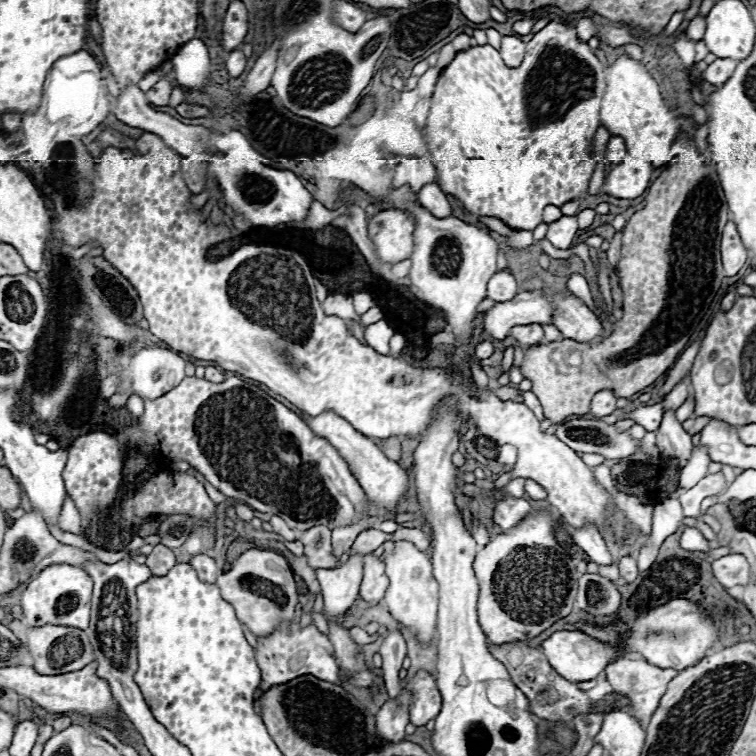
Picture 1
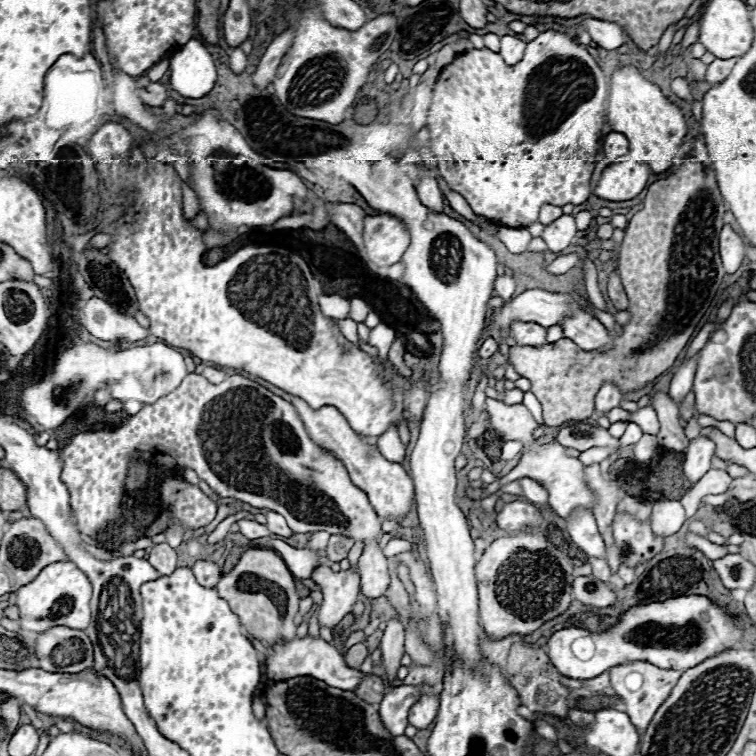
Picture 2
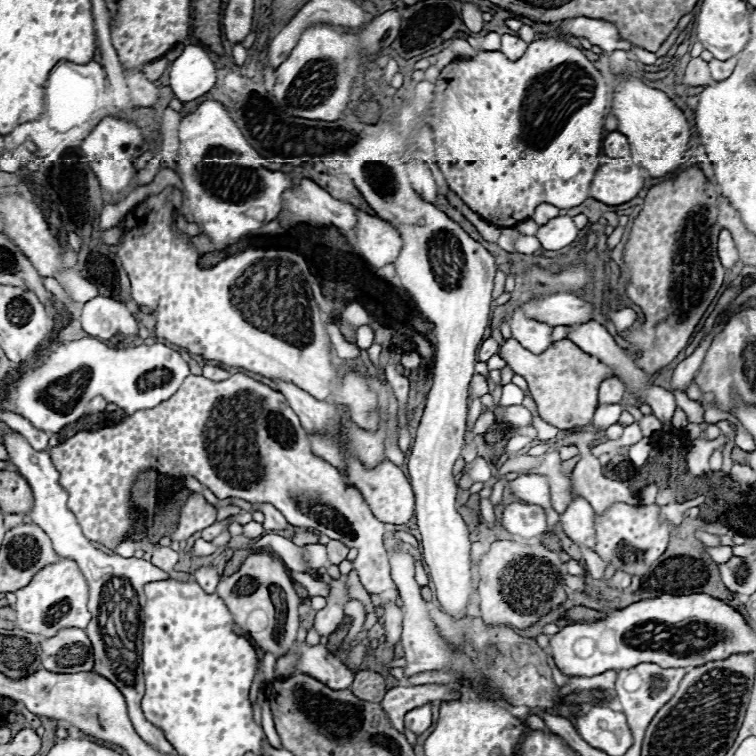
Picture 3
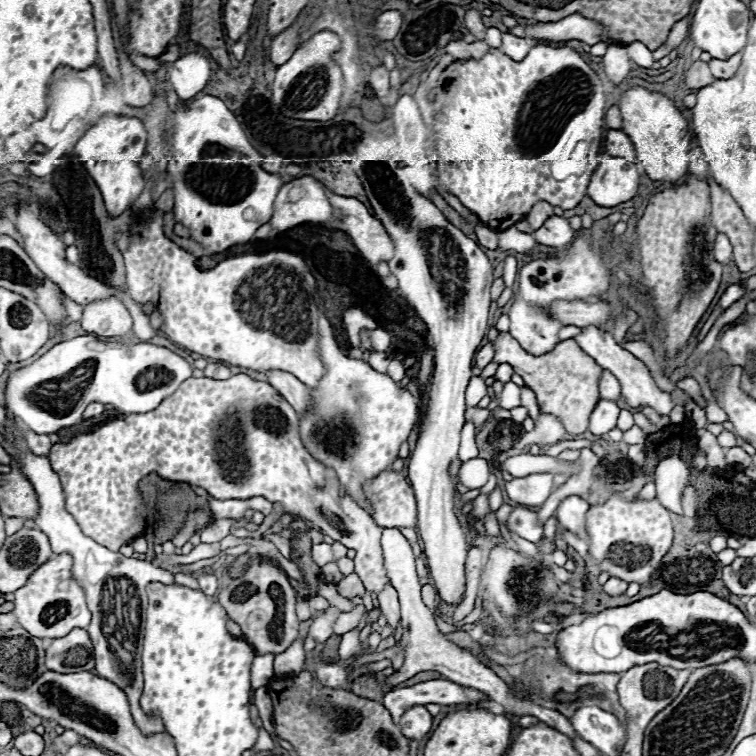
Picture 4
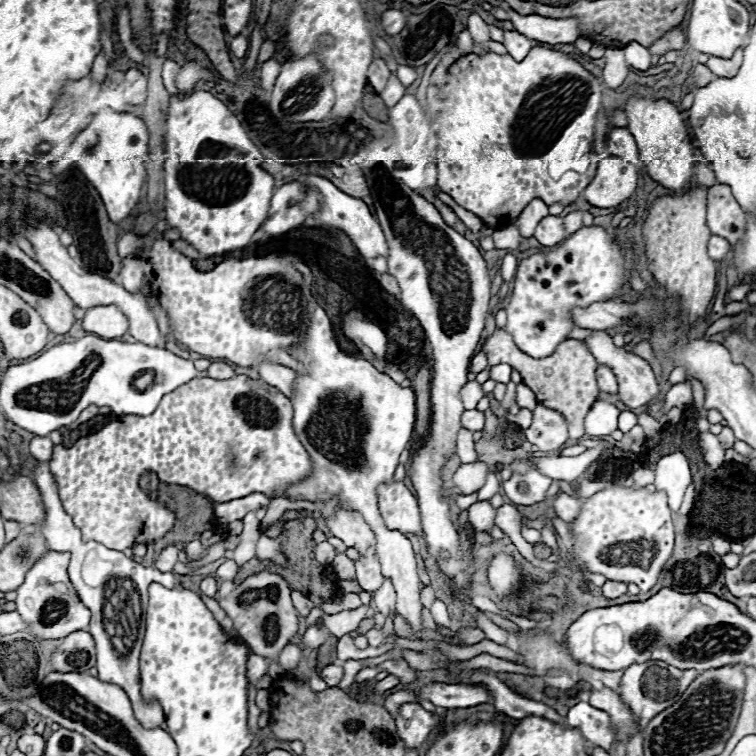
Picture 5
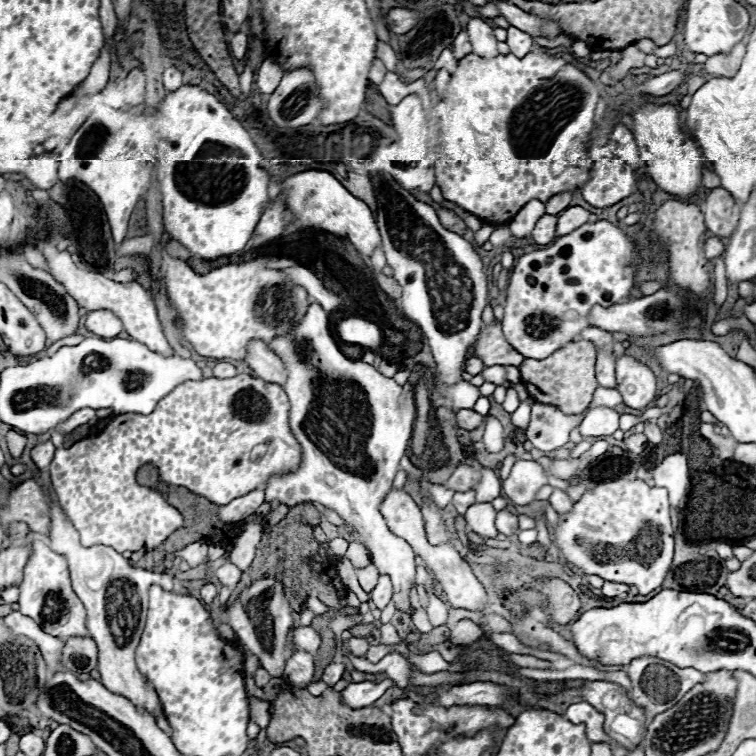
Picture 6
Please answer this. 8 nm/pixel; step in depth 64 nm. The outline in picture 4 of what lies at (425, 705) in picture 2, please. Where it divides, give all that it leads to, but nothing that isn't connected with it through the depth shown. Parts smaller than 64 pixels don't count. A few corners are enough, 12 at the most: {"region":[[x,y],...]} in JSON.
{"region":[[408,708],[400,718],[408,740],[422,740],[432,726],[426,708]]}

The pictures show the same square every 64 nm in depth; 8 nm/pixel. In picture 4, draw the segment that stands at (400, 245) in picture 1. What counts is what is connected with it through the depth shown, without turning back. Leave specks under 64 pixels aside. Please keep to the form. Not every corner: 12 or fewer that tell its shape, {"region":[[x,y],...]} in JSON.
{"region":[[326,192],[344,230],[368,262],[394,256],[382,222],[360,200]]}

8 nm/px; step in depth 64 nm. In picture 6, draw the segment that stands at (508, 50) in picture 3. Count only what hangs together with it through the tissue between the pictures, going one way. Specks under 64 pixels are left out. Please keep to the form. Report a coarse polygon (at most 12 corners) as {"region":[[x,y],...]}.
{"region":[[510,26],[510,52],[522,58],[532,50],[530,34]]}

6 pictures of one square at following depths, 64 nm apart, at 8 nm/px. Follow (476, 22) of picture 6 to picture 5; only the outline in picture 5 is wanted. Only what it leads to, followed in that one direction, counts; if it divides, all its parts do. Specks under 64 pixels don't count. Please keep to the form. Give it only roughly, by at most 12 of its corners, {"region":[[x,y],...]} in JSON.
{"region":[[470,14],[468,32],[474,44],[482,46],[490,42],[488,24],[478,16]]}

